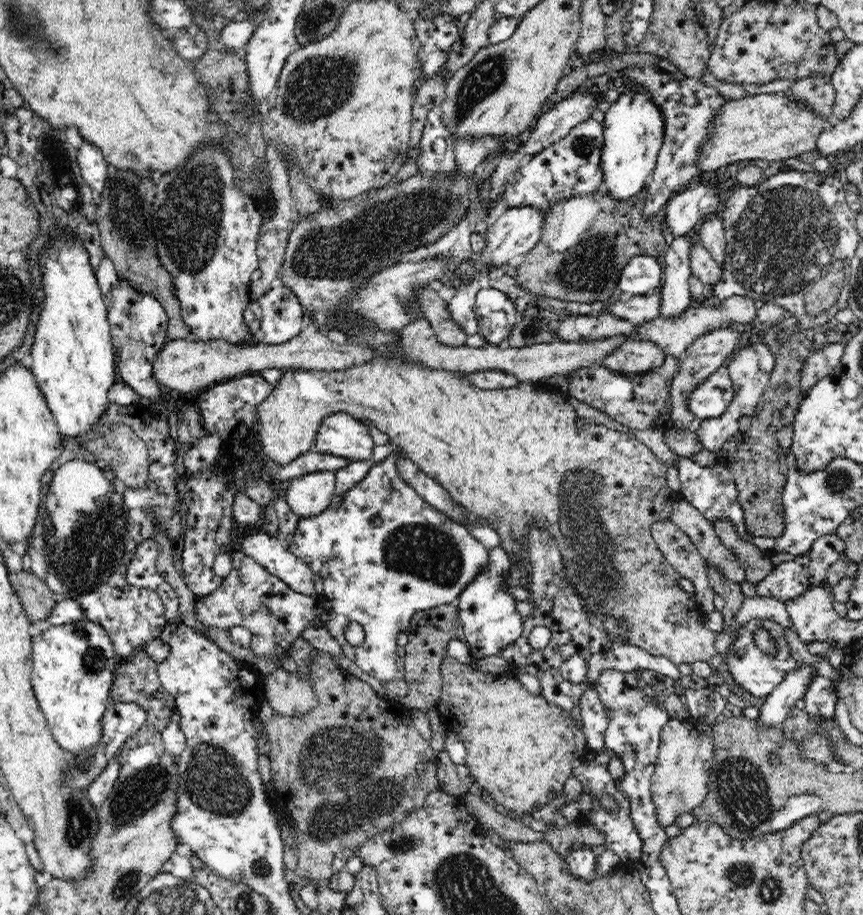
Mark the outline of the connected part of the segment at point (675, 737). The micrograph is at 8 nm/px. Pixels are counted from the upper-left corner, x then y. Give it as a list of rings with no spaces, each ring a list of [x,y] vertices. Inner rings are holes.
[[[669,720],[662,728],[659,742],[659,752],[655,764],[650,792],[658,825],[670,826],[676,818],[684,813],[690,813],[702,804],[707,795],[713,760],[714,743],[712,736],[714,725],[708,725],[701,720]]]

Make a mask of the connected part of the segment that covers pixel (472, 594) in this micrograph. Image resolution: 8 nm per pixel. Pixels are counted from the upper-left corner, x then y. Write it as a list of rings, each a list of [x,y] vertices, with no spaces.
[[[486,567],[474,577],[456,602],[466,642],[474,660],[498,656],[506,646],[516,642],[522,635],[524,619],[516,610],[517,599],[505,590],[505,582],[508,581],[504,575],[495,576],[492,570]]]

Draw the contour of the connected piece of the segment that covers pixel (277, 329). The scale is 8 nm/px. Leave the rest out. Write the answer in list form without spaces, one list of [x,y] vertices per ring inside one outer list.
[[[277,283],[258,300],[250,301],[244,310],[244,323],[248,324],[248,329],[252,333],[252,340],[240,340],[238,345],[282,344],[291,338],[298,336],[302,330],[302,320],[304,311],[297,296],[289,288]]]

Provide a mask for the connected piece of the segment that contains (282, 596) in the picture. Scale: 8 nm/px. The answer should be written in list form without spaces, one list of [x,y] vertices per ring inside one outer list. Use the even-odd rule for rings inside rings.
[[[237,548],[230,551],[232,559],[232,572],[224,577],[221,586],[212,594],[198,598],[196,602],[196,616],[198,621],[206,627],[216,627],[230,631],[234,626],[243,626],[251,633],[252,653],[264,661],[271,657],[285,658],[288,650],[296,639],[299,639],[302,632],[307,628],[315,627],[314,619],[320,617],[320,610],[316,598],[310,597],[290,589],[286,582],[270,574],[258,561],[251,556],[244,554]]]

